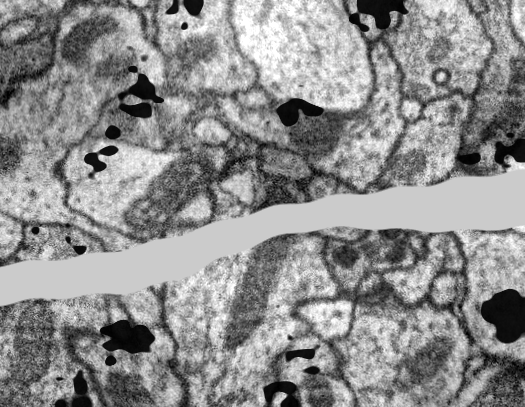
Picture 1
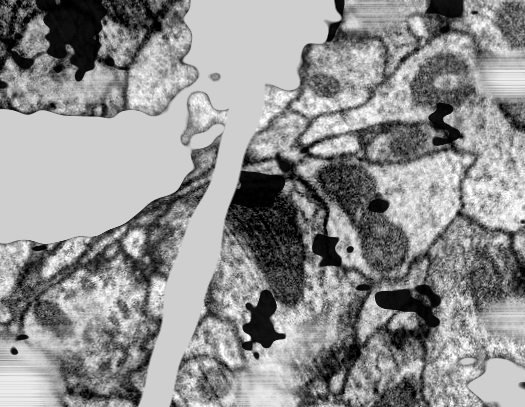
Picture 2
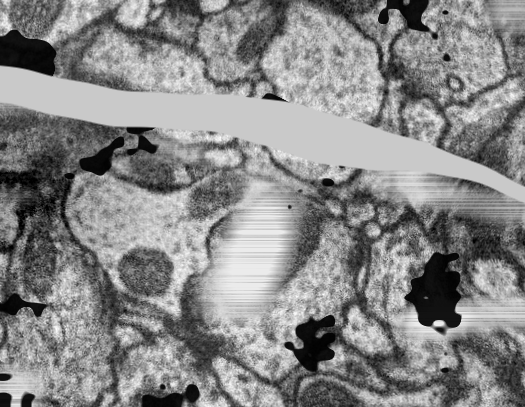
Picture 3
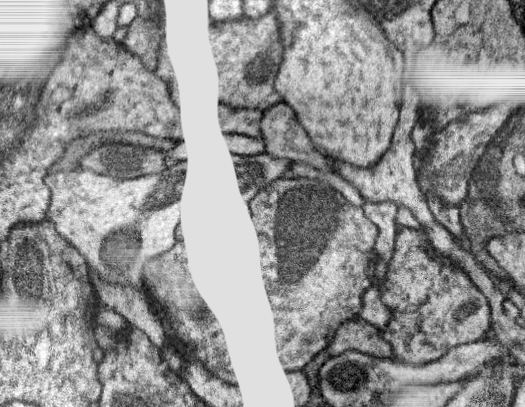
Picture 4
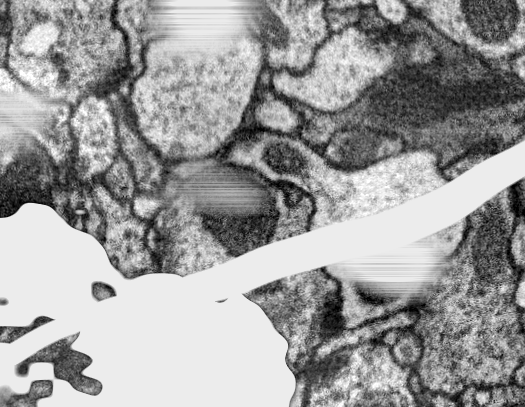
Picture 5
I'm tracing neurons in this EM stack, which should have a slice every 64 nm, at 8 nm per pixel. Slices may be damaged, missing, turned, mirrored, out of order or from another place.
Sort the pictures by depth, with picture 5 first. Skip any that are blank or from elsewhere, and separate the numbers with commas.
5, 3, 4, 2, 1

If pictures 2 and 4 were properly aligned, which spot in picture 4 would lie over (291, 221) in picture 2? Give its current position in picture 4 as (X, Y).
(283, 215)

